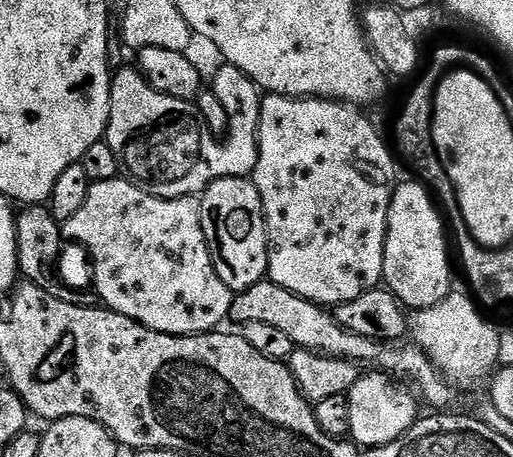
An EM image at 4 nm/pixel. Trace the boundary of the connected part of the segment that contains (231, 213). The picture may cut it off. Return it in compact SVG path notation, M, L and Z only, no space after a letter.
M224 177L210 181L200 198L201 226L219 279L234 295L266 280L269 271L269 240L265 234L265 212L257 186L249 177Z

